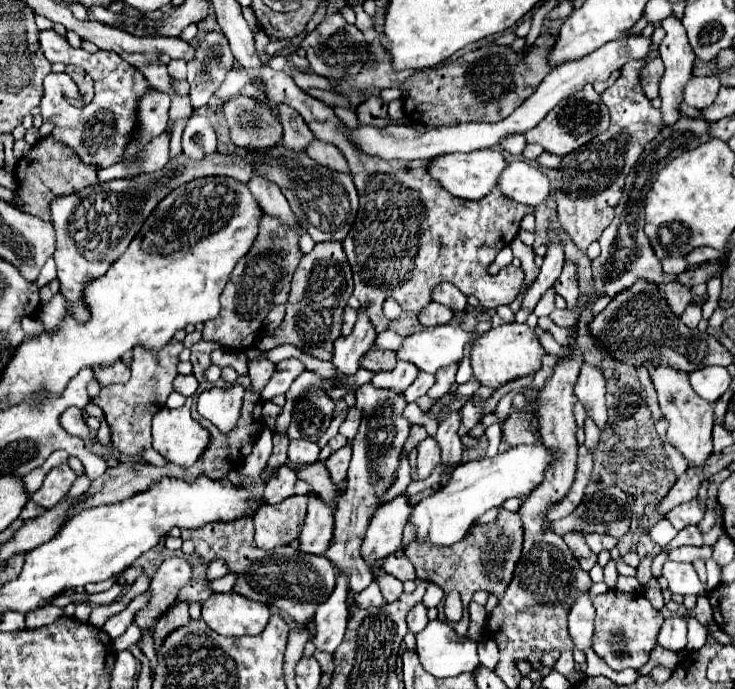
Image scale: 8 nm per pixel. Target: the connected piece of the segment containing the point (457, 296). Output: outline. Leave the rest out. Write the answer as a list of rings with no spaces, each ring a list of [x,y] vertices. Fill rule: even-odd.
[[[438,284],[432,290],[432,300],[448,306],[452,310],[464,310],[466,308],[466,296],[452,284]]]

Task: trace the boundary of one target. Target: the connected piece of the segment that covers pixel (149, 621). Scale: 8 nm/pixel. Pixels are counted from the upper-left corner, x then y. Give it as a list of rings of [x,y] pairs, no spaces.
[[[168,558],[162,562],[158,572],[150,582],[150,600],[134,616],[134,624],[142,632],[150,632],[156,626],[156,620],[168,612],[178,596],[178,590],[188,584],[192,578],[192,566],[184,558]]]

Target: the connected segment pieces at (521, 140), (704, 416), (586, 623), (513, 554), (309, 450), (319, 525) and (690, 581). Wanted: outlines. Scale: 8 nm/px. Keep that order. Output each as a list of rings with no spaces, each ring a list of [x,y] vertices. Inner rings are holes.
[[[516,134],[516,136],[504,136],[504,140],[500,142],[500,148],[508,150],[510,154],[522,154],[526,146],[526,138],[522,134]]]
[[[646,362],[650,378],[658,390],[658,400],[664,418],[670,422],[668,426],[668,442],[676,446],[686,458],[690,466],[702,466],[712,452],[712,426],[714,426],[714,406],[704,398],[696,396],[692,386],[688,384],[688,374],[674,370],[670,366],[656,366],[654,362]]]
[[[580,592],[580,596],[576,596],[568,612],[568,630],[578,650],[586,650],[592,646],[594,606],[592,606],[590,592]]]
[[[500,508],[500,514],[494,524],[472,526],[470,532],[464,536],[464,540],[460,540],[460,544],[452,544],[448,548],[436,548],[434,544],[410,544],[406,548],[406,556],[414,562],[418,578],[438,584],[446,594],[452,590],[460,592],[462,604],[464,604],[464,616],[460,622],[450,624],[456,630],[456,634],[464,636],[468,630],[468,604],[470,604],[474,592],[486,590],[498,598],[504,596],[504,592],[512,580],[512,572],[520,560],[522,536],[518,540],[516,538],[512,540],[508,534],[504,536],[502,532],[522,528],[522,526],[518,526],[518,520],[520,518],[516,512],[508,512],[508,510]]]
[[[290,440],[290,448],[288,448],[288,460],[294,464],[314,464],[318,460],[320,448],[316,442],[310,440]]]
[[[308,492],[308,514],[300,532],[300,550],[308,554],[322,554],[332,540],[332,516],[334,510],[326,506],[316,492]]]
[[[666,560],[664,568],[662,568],[662,576],[666,576],[666,580],[670,584],[670,590],[674,594],[700,596],[700,594],[706,592],[706,584],[700,582],[692,564],[680,564],[680,562]]]

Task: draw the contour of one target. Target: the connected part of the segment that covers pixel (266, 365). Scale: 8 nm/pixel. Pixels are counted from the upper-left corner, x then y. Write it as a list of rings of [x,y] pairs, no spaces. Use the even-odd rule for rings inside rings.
[[[262,352],[262,356],[248,362],[248,372],[250,372],[250,380],[252,380],[254,390],[260,392],[266,386],[266,382],[270,380],[270,376],[274,372],[274,364]]]

